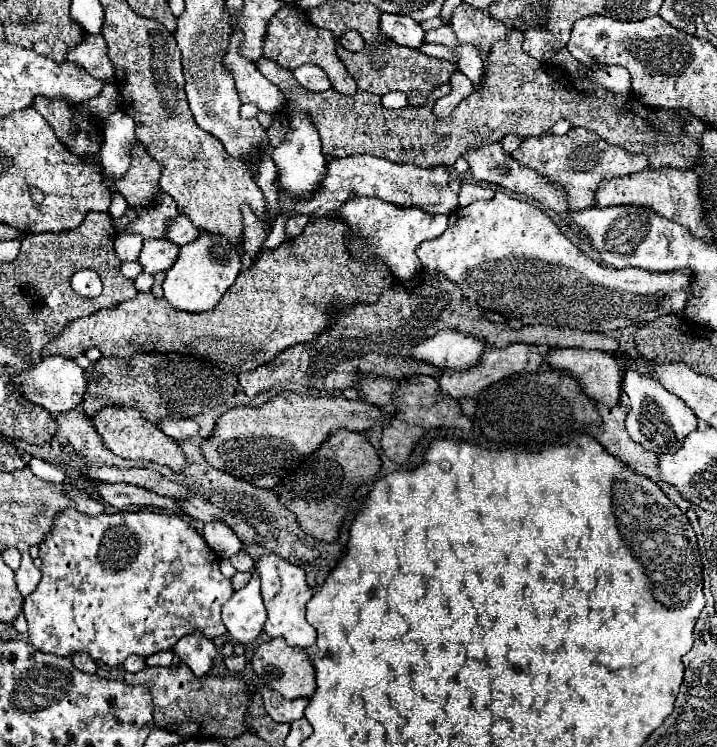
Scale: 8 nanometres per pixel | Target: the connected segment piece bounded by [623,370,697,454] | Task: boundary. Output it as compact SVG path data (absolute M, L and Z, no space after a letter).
M629 370L623 380L623 392L629 396L629 410L639 410L641 414L641 434L645 436L647 444L645 450L651 450L655 454L663 452L677 452L685 440L685 436L693 430L697 430L697 418L693 410L679 398L667 392L657 380L649 376L639 376L637 372Z

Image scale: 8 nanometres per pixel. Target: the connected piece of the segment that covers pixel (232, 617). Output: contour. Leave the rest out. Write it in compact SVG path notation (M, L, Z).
M253 568L253 578L241 590L237 590L231 600L223 606L223 624L227 626L233 640L241 644L253 642L265 626L267 610L263 606L261 588L259 588L257 568Z

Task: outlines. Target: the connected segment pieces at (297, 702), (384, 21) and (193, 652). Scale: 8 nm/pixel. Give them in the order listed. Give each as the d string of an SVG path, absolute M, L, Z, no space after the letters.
M265 688L261 692L263 696L263 704L265 704L265 710L269 712L269 716L275 720L275 722L293 722L293 720L299 720L303 718L303 712L307 708L307 698L295 698L295 700L285 700L279 692L273 692L269 688Z
M381 14L381 32L389 36L393 42L399 46L409 46L409 48L419 48L423 42L425 32L421 30L419 24L415 24L409 16L401 14Z
M187 634L183 636L175 646L173 652L181 658L181 662L185 662L193 674L203 676L209 672L213 658L215 658L215 646L209 638L201 636L201 634Z

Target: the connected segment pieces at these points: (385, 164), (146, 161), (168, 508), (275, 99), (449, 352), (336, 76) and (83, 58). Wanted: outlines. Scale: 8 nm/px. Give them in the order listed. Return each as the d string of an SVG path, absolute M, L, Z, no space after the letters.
M353 154L353 156L341 158L341 160L329 160L327 176L325 176L319 192L315 196L311 196L307 202L297 202L287 192L281 192L279 212L295 210L299 214L325 216L325 214L333 214L341 206L341 202L345 202L349 196L359 194L359 196L377 196L377 198L397 204L397 206L421 206L435 214L449 214L459 206L459 202L457 202L457 194L451 192L447 182L449 182L449 172L445 170L445 166L423 170L413 164L393 164L383 158Z
M137 142L133 148L131 168L123 180L117 182L117 192L121 192L129 206L149 206L157 198L161 166L145 152L145 148Z
M119 482L119 484L97 484L95 490L103 498L103 502L109 502L111 506L115 506L119 510L127 508L129 504L133 504L133 506L153 506L153 508L161 508L165 512L181 516L181 510L177 508L177 504L173 504L173 498L159 496L155 492L149 492L149 490L143 490L143 488L125 484L125 482Z
M233 24L233 32L229 36L229 48L223 60L223 68L233 76L235 88L239 92L241 102L253 102L267 114L277 114L283 108L283 94L275 84L271 84L251 62L239 52L243 42L243 32Z
M441 330L433 338L423 340L415 348L411 348L409 354L415 360L431 362L441 368L465 370L479 362L483 348L485 348L483 340L477 340L455 330Z
M281 8L271 20L269 20L269 28L265 34L265 48L263 48L263 56L275 60L279 66L287 68L287 70L295 70L303 64L315 64L319 68L325 70L325 74L329 76L333 88L341 94L353 94L357 92L357 84L353 80L353 76L349 76L347 68L341 64L337 52L335 52L335 36L329 30L321 30L317 28L307 12L289 12L289 8Z
M101 34L85 36L85 40L77 48L69 50L67 62L81 64L97 80L105 80L105 82L115 80L113 62L107 56L107 44Z

